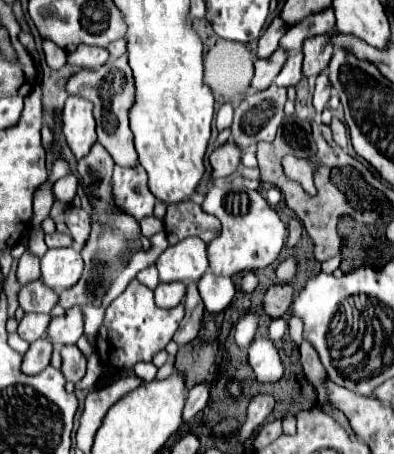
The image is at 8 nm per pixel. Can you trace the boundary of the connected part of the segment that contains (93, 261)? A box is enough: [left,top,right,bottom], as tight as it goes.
[59,143,141,309]

